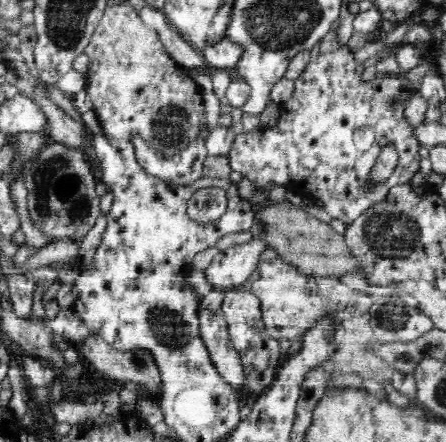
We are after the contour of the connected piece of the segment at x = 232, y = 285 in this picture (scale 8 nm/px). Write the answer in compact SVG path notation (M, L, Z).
M258 238L245 243L234 243L215 255L211 264L204 269L207 283L213 291L223 293L242 288L241 284L251 277L259 258L267 245Z

